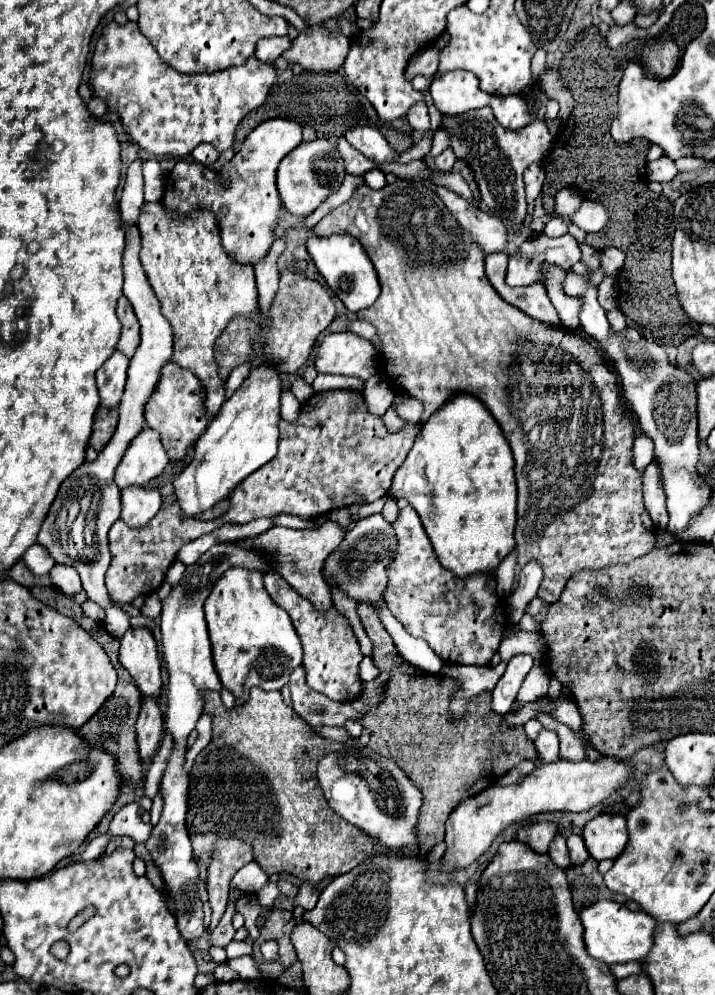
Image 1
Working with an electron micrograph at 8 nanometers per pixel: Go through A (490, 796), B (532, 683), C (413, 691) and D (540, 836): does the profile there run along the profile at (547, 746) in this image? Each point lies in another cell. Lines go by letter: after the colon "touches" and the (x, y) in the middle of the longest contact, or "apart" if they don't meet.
A: touches (547, 762)
B: apart
C: touches (536, 750)
D: apart

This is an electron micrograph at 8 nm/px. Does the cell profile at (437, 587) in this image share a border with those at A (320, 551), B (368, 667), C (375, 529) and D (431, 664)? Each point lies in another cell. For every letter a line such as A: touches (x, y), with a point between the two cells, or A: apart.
A: apart
B: apart
C: touches (390, 560)
D: touches (412, 634)

